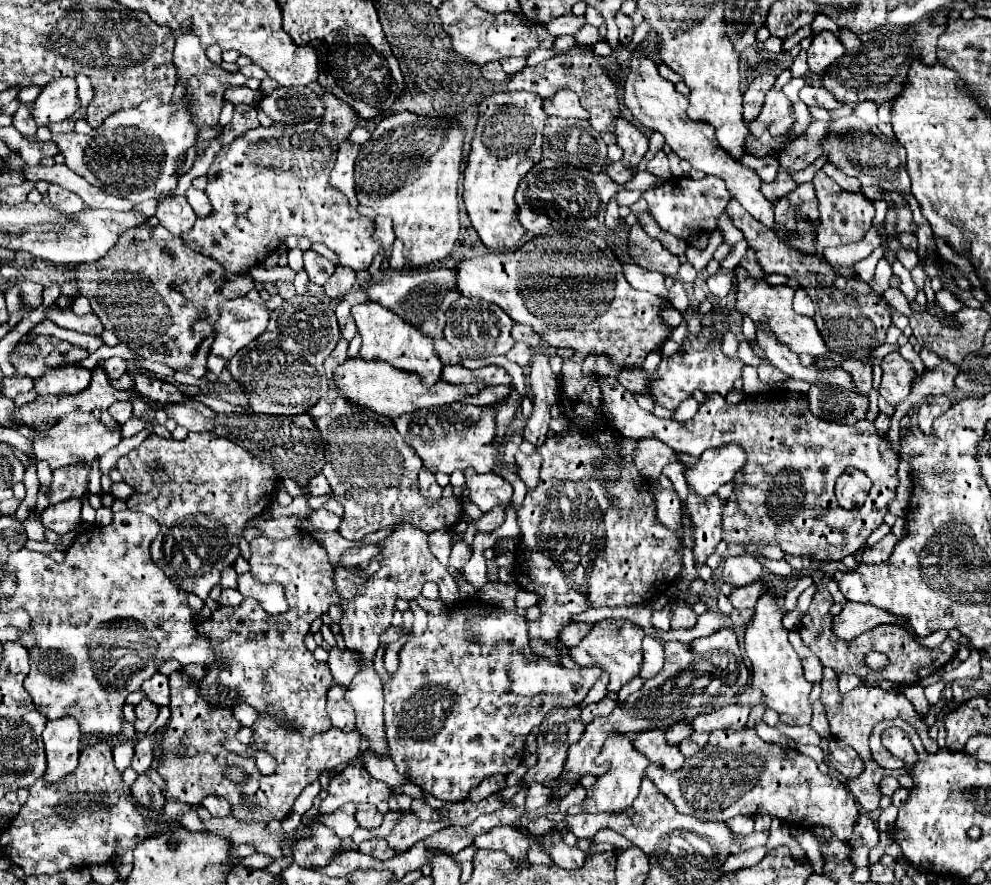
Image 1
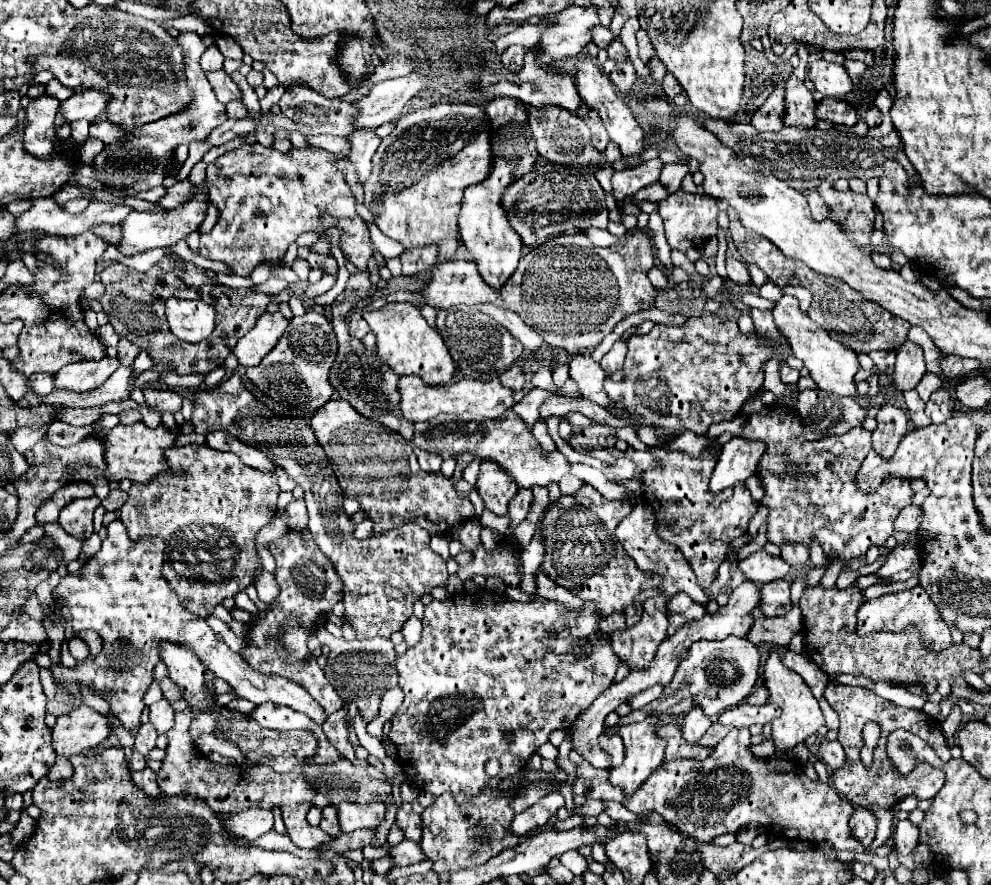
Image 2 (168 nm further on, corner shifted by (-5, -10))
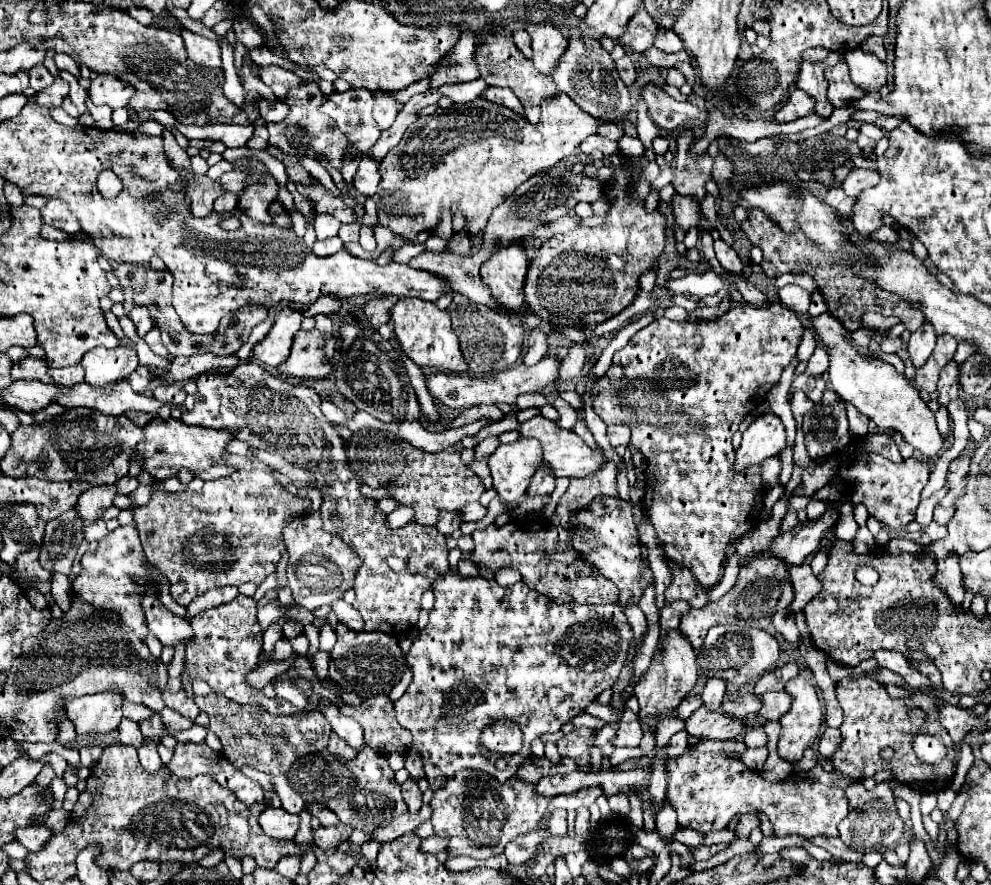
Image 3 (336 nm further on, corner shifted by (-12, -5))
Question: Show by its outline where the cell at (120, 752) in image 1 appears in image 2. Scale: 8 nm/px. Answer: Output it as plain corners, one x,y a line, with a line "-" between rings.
152,723
142,725
140,731
138,731
138,735
136,735
136,743
134,743
136,751
142,753
142,755
148,755
148,751
154,749
156,737
158,737
158,733
156,733
156,729
152,727

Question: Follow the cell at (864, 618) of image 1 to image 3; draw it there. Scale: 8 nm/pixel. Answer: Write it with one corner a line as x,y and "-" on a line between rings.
947,556
937,562
937,574
935,582
949,594
951,602
961,604
963,602
963,572
959,568
959,556

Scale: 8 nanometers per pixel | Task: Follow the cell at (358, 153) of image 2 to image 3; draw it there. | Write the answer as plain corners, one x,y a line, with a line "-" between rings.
373,90
373,98
375,98
373,118
377,120
381,130
387,130
393,124
395,116
399,114
397,106
401,106
401,102
397,102
393,98
393,92
389,92
389,90

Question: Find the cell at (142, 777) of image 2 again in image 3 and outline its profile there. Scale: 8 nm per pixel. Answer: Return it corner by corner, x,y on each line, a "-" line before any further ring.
145,742
143,746
139,746
139,760
141,760
141,764
143,764
143,768
147,770
147,772
157,772
159,770
159,766
163,764
161,762
161,758
159,758
159,754
157,754
157,744
155,742

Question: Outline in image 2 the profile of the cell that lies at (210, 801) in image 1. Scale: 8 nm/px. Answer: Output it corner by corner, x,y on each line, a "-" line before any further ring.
244,809
238,813
220,813
224,829
232,831
238,837
256,839
274,827
274,815
266,809

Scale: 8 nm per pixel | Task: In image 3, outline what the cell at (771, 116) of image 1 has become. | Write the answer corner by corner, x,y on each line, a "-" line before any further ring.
805,60
803,66
801,66
801,74
799,74
799,80
797,80
797,86
801,90
805,90
807,94
811,94
817,104
815,104
815,112
821,114
821,116
831,116
833,112
833,106
827,102
827,80
825,80
825,68
827,64
825,62
809,62

